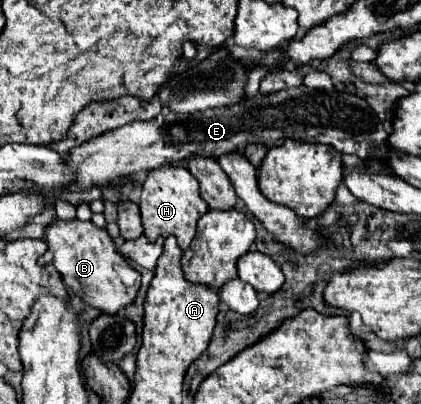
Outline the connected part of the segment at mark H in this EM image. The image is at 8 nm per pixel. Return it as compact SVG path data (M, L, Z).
M177 165L159 167L147 175L143 183L139 207L141 207L145 237L149 241L155 241L157 237L175 235L181 249L189 249L189 243L193 241L197 231L197 221L209 209L199 195L197 179L185 167L177 167Z

